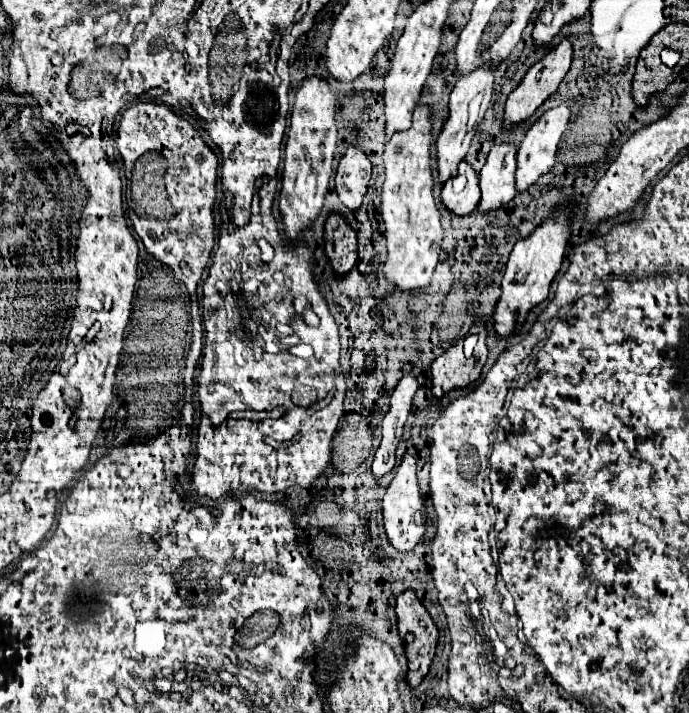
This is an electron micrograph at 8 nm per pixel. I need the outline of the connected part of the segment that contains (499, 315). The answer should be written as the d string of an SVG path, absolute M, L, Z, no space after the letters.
M572 206L556 208L550 220L542 222L538 230L532 232L532 236L528 236L526 240L520 240L514 246L502 278L502 296L498 298L496 310L492 316L492 324L498 338L510 338L512 326L524 324L526 314L548 298L550 282L560 270L564 248L566 248L566 242L570 240L570 214L572 214Z

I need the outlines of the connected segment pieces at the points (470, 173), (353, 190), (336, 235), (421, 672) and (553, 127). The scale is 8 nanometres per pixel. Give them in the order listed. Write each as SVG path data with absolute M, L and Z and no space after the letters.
M468 162L458 166L457 176L450 178L443 186L440 200L454 216L466 216L478 206L478 174Z
M350 146L348 152L342 156L336 172L336 194L350 212L360 210L368 180L370 180L370 160L360 148Z
M338 214L328 216L324 232L324 252L336 276L344 276L356 264L356 234Z
M406 590L404 594L398 596L396 618L398 632L400 638L404 640L408 658L406 684L410 688L416 688L428 674L428 668L432 664L438 644L438 630L412 590Z
M562 102L558 108L552 108L544 114L542 120L532 124L526 132L524 142L518 150L516 166L516 190L526 192L540 176L552 170L556 162L558 142L568 126L570 108Z

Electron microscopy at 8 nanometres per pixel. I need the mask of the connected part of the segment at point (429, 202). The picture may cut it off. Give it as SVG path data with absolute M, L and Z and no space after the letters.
M416 106L412 126L404 132L396 132L384 148L384 184L380 214L386 228L388 258L384 264L384 276L394 290L416 292L430 284L434 268L440 256L442 226L440 212L432 194L432 170L430 170L430 110Z

